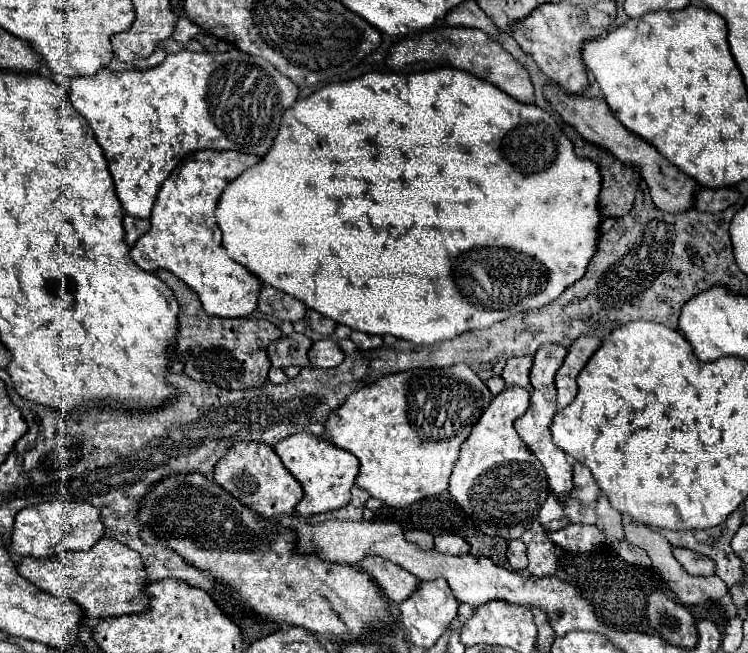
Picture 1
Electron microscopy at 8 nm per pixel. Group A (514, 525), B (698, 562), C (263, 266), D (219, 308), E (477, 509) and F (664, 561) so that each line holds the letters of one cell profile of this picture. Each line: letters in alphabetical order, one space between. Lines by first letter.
A E
B
C
D
F

